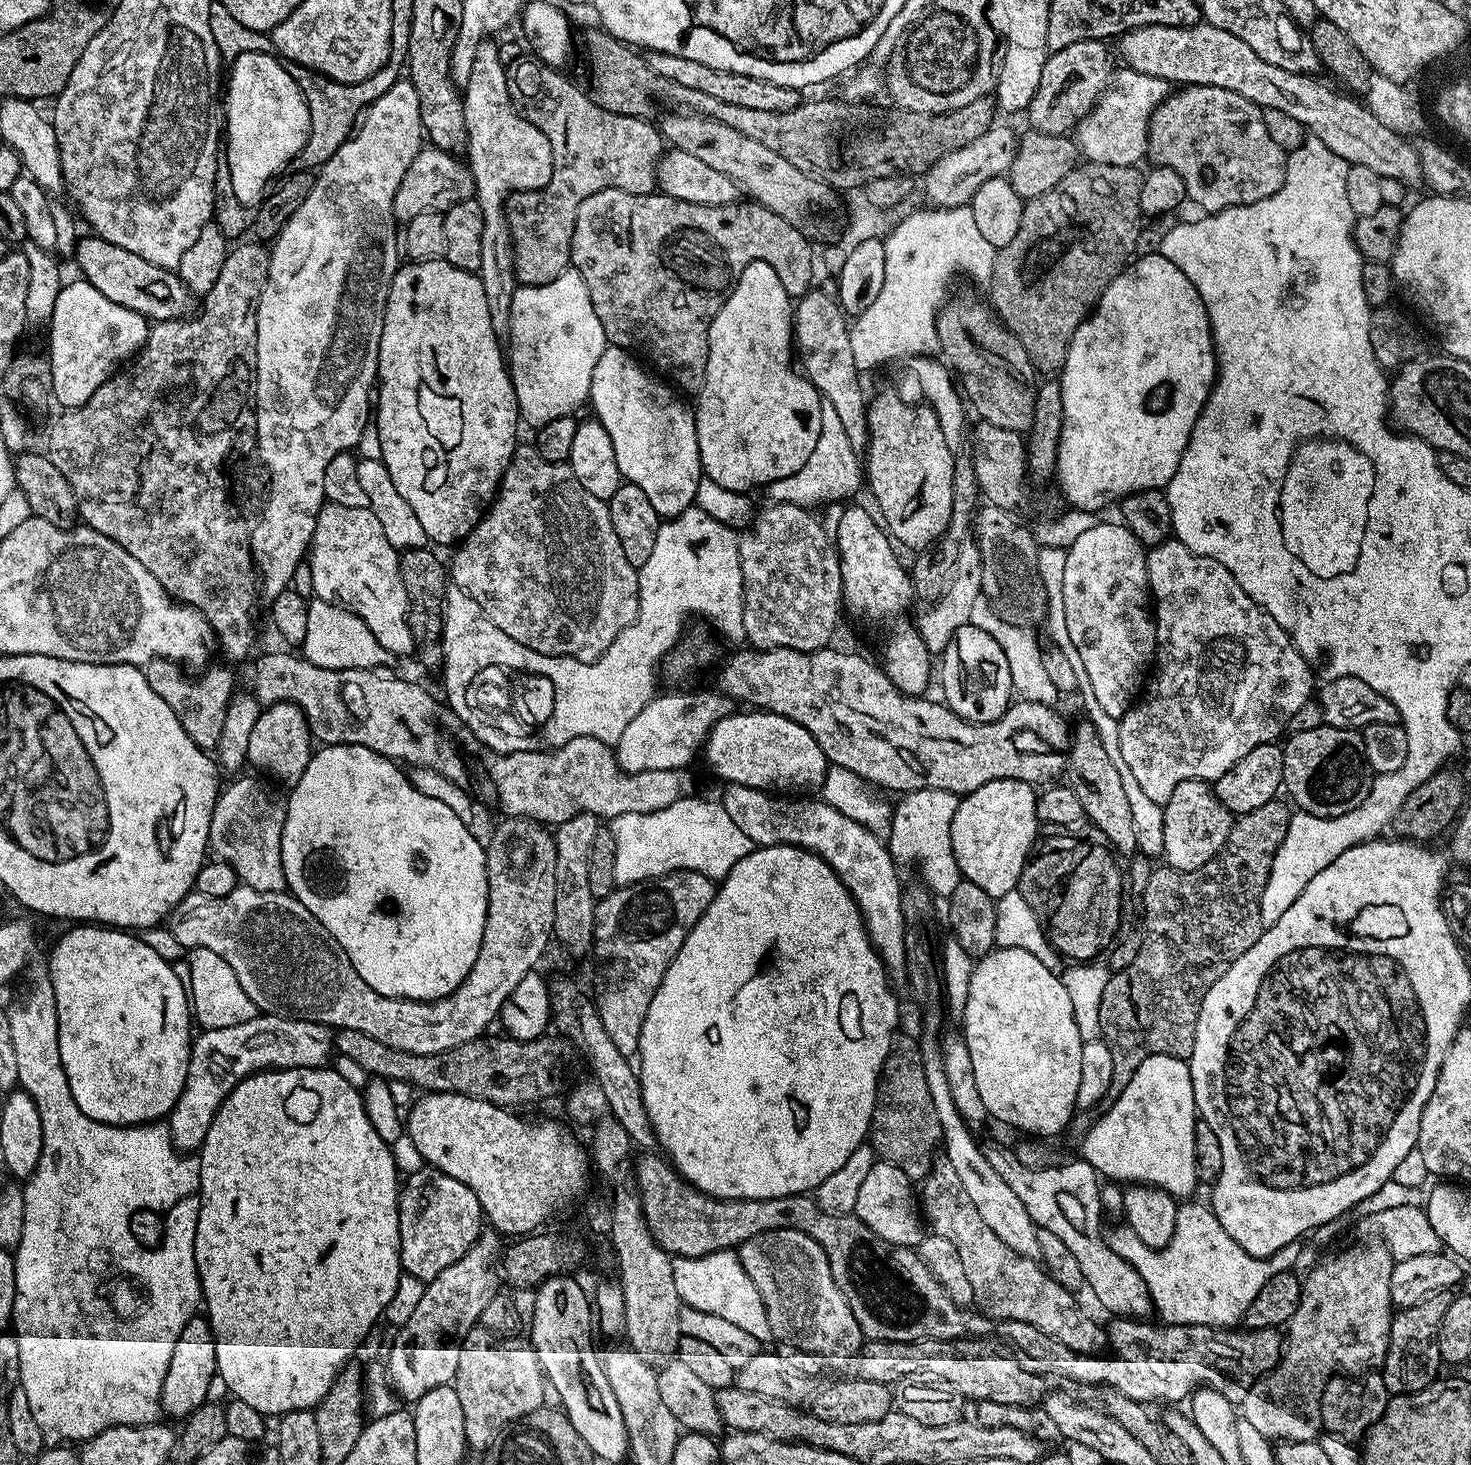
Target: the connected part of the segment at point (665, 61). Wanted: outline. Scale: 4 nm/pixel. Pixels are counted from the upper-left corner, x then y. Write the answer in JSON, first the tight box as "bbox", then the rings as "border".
{"bbox":[646,52,802,112],"border":[[[648,52],[646,59],[650,70],[662,78],[670,78],[670,82],[678,82],[689,90],[699,90],[722,102],[731,102],[733,106],[746,106],[753,110],[770,110],[785,112],[794,110],[802,102],[799,88],[778,86],[774,82],[766,82],[762,78],[750,78],[746,74],[734,74],[730,70],[714,70],[714,66],[702,66],[702,62],[694,62],[690,58],[682,58],[678,54],[662,54]]]}

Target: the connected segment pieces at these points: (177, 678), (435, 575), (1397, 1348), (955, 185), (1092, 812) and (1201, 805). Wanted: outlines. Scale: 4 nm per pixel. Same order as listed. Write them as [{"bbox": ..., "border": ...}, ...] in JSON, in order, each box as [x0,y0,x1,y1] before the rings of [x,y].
[{"bbox":[142,659,234,750],"border":[[[157,659],[148,661],[142,668],[146,682],[150,682],[150,690],[154,690],[154,694],[158,694],[158,698],[162,698],[170,710],[174,710],[178,722],[182,722],[182,730],[186,730],[193,742],[205,750],[215,749],[222,726],[226,726],[226,710],[234,695],[231,670],[211,668],[192,675],[175,660]]]},{"bbox":[400,547,450,669],"border":[[[431,547],[406,548],[400,552],[402,586],[406,586],[408,621],[412,631],[414,656],[424,668],[439,669],[444,662],[444,599],[450,587],[450,572]]]},{"bbox":[1382,1291,1452,1394],"border":[[[1451,1291],[1436,1292],[1414,1306],[1399,1309],[1393,1315],[1388,1353],[1384,1355],[1382,1365],[1384,1385],[1389,1394],[1417,1392],[1437,1379],[1436,1371],[1442,1368],[1442,1361],[1436,1339],[1452,1297]]]},{"bbox":[923,122,1018,208],"border":[[[1000,122],[993,123],[986,134],[974,138],[967,146],[959,150],[950,150],[930,166],[928,172],[923,173],[924,192],[928,195],[927,203],[938,208],[963,208],[971,205],[978,188],[984,182],[996,177],[1003,177],[1012,165],[1018,143],[1017,133],[1012,133],[1006,125]]]},{"bbox":[1066,718,1137,857],"border":[[[1087,718],[1081,719],[1081,724],[1077,728],[1075,725],[1070,732],[1066,753],[1066,784],[1074,790],[1074,794],[1078,794],[1078,802],[1082,802],[1087,823],[1104,836],[1121,857],[1137,851],[1133,815],[1130,814],[1129,799],[1126,798],[1121,777],[1109,761],[1098,738],[1098,731]]]},{"bbox":[1162,781,1234,872],"border":[[[1209,781],[1178,782],[1178,786],[1174,786],[1174,794],[1170,794],[1170,798],[1162,807],[1162,860],[1167,867],[1193,872],[1206,866],[1206,862],[1210,862],[1210,858],[1214,858],[1214,854],[1222,850],[1232,829],[1234,816],[1216,799],[1213,785]]]}]

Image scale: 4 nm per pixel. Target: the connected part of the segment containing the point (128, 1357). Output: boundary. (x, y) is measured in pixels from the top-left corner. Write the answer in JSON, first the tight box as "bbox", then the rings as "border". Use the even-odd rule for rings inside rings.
{"bbox":[8,962,202,1446],"border":[[[32,962],[27,965],[26,977],[28,976],[28,989],[24,992],[24,1001],[17,1006],[16,1009],[11,1009],[8,1012],[8,1025],[10,1026],[10,1038],[14,1046],[14,1058],[18,1058],[18,1084],[19,1087],[32,1096],[37,1104],[38,1115],[42,1122],[42,1148],[41,1156],[38,1158],[37,1168],[33,1170],[31,1176],[27,1178],[23,1185],[24,1201],[26,1202],[26,1218],[22,1222],[22,1238],[20,1245],[14,1250],[16,1261],[16,1276],[17,1276],[17,1294],[14,1296],[13,1316],[11,1327],[14,1329],[14,1335],[18,1338],[18,1362],[20,1363],[20,1382],[19,1387],[26,1390],[26,1398],[30,1401],[30,1411],[34,1414],[34,1419],[38,1421],[38,1426],[44,1435],[44,1443],[48,1446],[60,1446],[65,1442],[83,1442],[91,1440],[93,1436],[104,1432],[108,1428],[113,1428],[119,1424],[154,1424],[161,1419],[162,1409],[160,1406],[160,1395],[162,1394],[162,1382],[166,1378],[166,1370],[170,1366],[170,1354],[174,1354],[174,1346],[178,1342],[178,1334],[182,1334],[182,1326],[186,1326],[186,1322],[190,1322],[190,1318],[197,1315],[198,1309],[202,1304],[202,1293],[200,1291],[200,1275],[196,1269],[196,1255],[194,1254],[194,1242],[192,1237],[196,1235],[196,1217],[194,1213],[197,1211],[198,1204],[195,1199],[184,1201],[187,1196],[195,1197],[200,1190],[200,1157],[196,1154],[185,1154],[180,1151],[172,1142],[172,1131],[168,1129],[167,1123],[164,1122],[149,1122],[143,1126],[117,1126],[114,1124],[103,1124],[98,1120],[91,1120],[87,1114],[76,1105],[74,1098],[70,1092],[68,1079],[64,1073],[64,1067],[60,1064],[60,1055],[58,1054],[58,1014],[56,1013],[56,1003],[54,1002],[54,986],[52,980],[48,977],[47,963]],[[167,1208],[172,1208],[172,1213],[166,1216],[164,1220],[164,1240],[158,1248],[143,1248],[134,1238],[132,1233],[132,1218],[137,1212],[159,1212],[167,1213]]]}

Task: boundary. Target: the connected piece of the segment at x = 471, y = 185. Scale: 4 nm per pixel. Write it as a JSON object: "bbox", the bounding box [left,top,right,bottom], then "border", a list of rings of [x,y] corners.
{"bbox":[392,146,476,222],"border":[[[425,146],[421,148],[418,158],[410,162],[410,170],[406,170],[398,186],[398,194],[394,194],[392,214],[400,222],[418,218],[418,214],[423,212],[443,214],[450,205],[473,199],[475,191],[476,183],[472,177],[472,169],[463,159],[440,148]]]}

